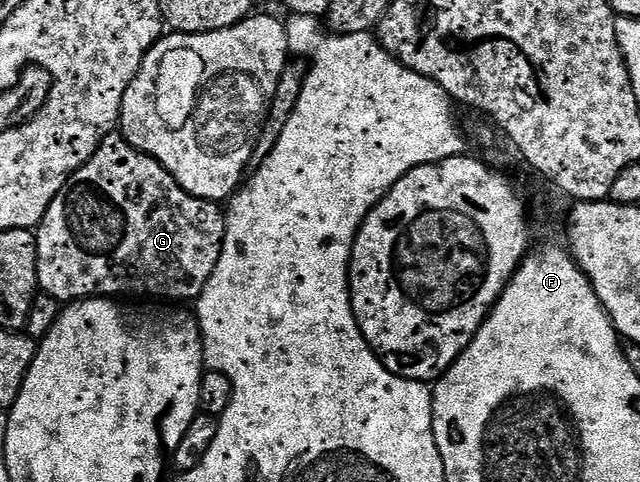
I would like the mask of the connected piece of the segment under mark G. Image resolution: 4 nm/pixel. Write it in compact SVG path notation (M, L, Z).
M112 132L103 139L103 143L93 152L93 156L71 179L57 192L53 204L45 212L37 227L37 280L42 293L53 296L61 304L82 302L84 298L100 296L123 296L119 294L152 294L155 298L172 298L172 303L187 304L198 299L199 293L207 285L209 276L213 276L213 268L217 268L217 260L221 256L221 248L227 231L225 210L220 203L210 202L204 198L193 196L177 184L177 180L162 166L156 158L142 154L133 148L123 137L122 133Z

